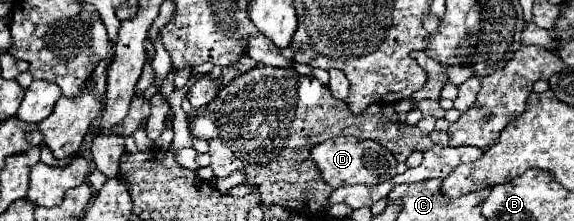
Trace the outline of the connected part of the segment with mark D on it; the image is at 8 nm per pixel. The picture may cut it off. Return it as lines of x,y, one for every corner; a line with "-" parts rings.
337,137
337,139
323,141
323,143
313,147
311,159
317,163
323,179
331,187
357,185
357,183
377,185
377,183
383,183
387,179
393,179
395,167
397,167
397,159
381,143
369,141
369,139
357,139
357,137

